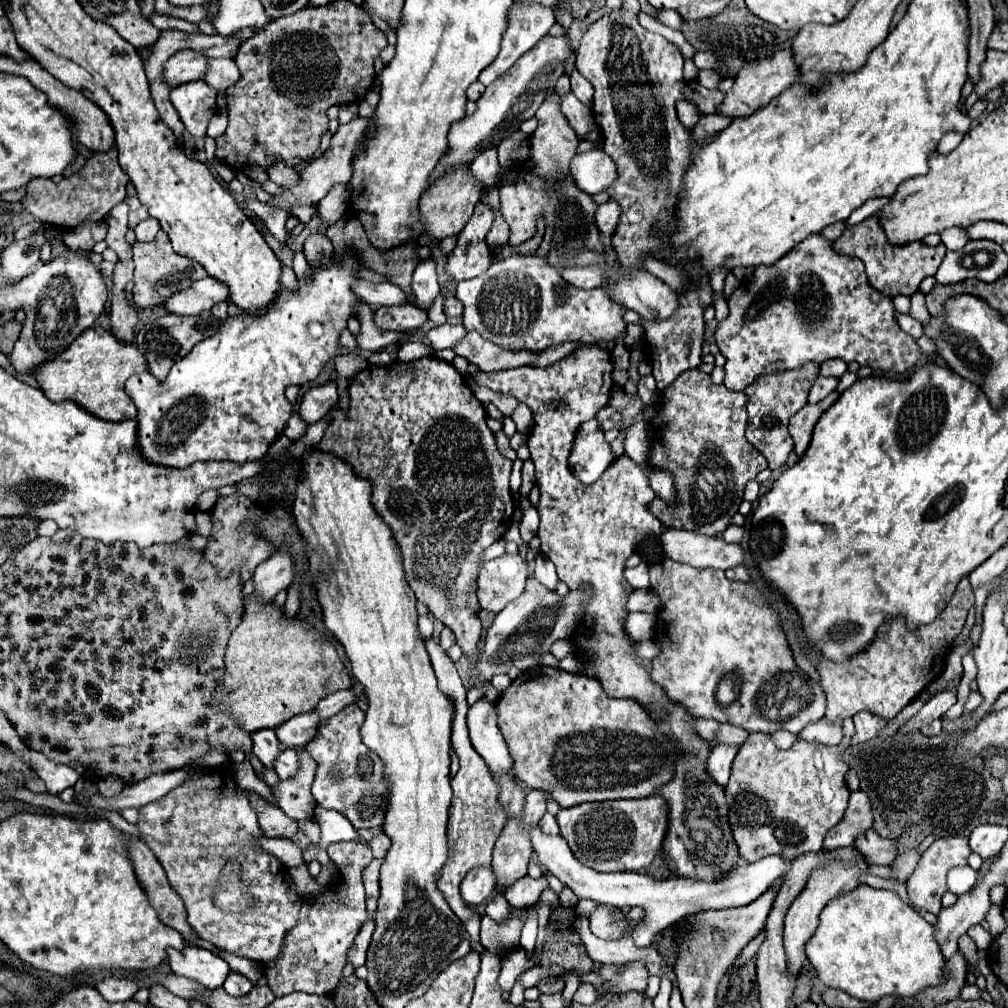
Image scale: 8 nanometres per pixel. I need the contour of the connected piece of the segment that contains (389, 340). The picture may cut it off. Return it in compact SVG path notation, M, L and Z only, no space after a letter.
M367 303L357 305L357 317L361 321L361 333L357 337L359 349L381 351L387 345L397 345L403 337L403 333L399 333L399 331L381 331L381 329L377 329L373 325L373 311Z

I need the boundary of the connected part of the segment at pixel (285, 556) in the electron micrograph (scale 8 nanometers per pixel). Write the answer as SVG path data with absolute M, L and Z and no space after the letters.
M277 551L267 561L263 561L253 575L255 593L261 595L263 601L275 599L281 589L287 589L295 579L295 563L287 551Z

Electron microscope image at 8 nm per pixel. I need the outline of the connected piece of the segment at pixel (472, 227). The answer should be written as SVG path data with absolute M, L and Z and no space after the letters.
M483 201L475 205L473 217L459 233L457 245L447 257L445 273L455 283L459 283L461 279L477 277L491 267L493 259L485 237L493 225L493 217L495 217L495 211L489 205L485 205Z

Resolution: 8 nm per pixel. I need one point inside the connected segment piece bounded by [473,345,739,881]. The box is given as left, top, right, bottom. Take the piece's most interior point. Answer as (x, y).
(589, 532)

